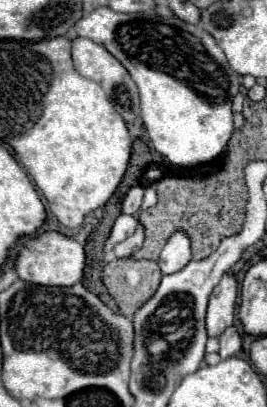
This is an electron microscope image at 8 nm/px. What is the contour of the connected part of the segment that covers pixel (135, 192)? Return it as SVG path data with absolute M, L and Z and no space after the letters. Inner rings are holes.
M142 185L130 187L130 191L126 193L126 197L122 201L122 213L128 213L128 215L138 213L140 205L142 205L142 195L144 195L144 187Z

